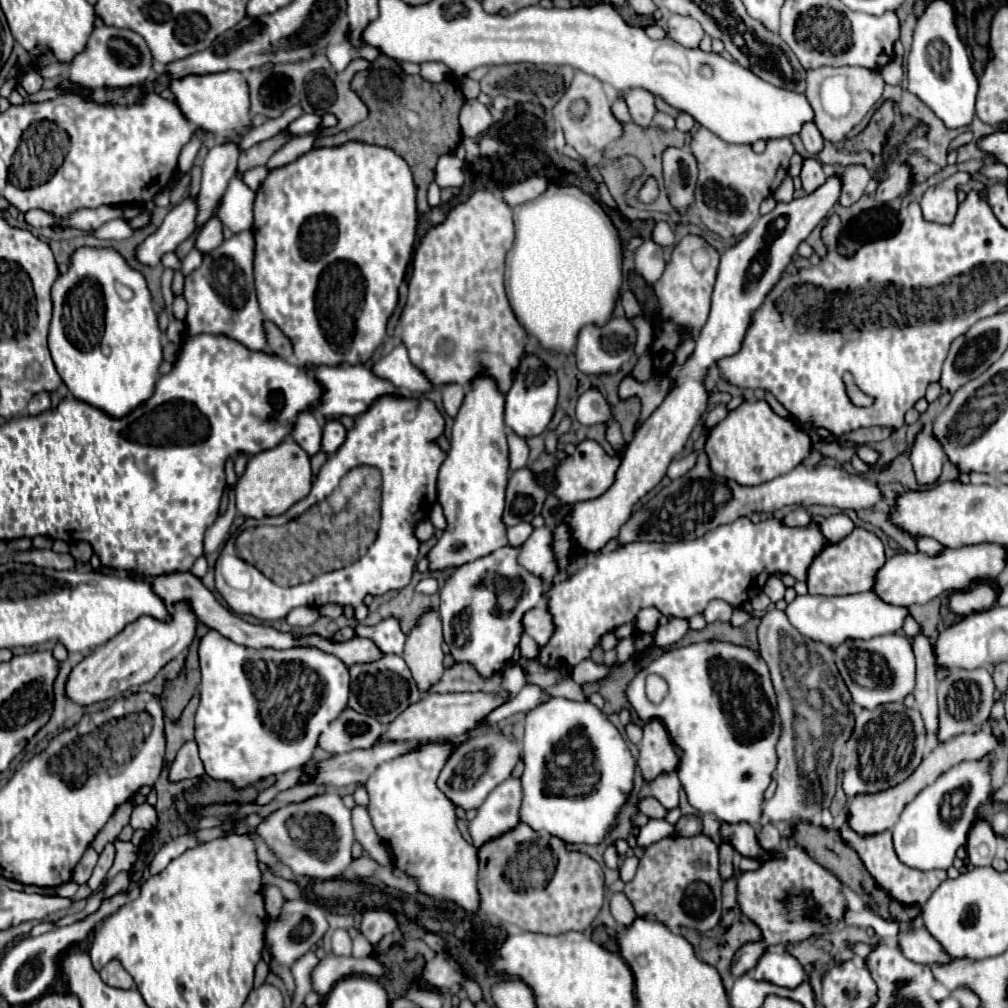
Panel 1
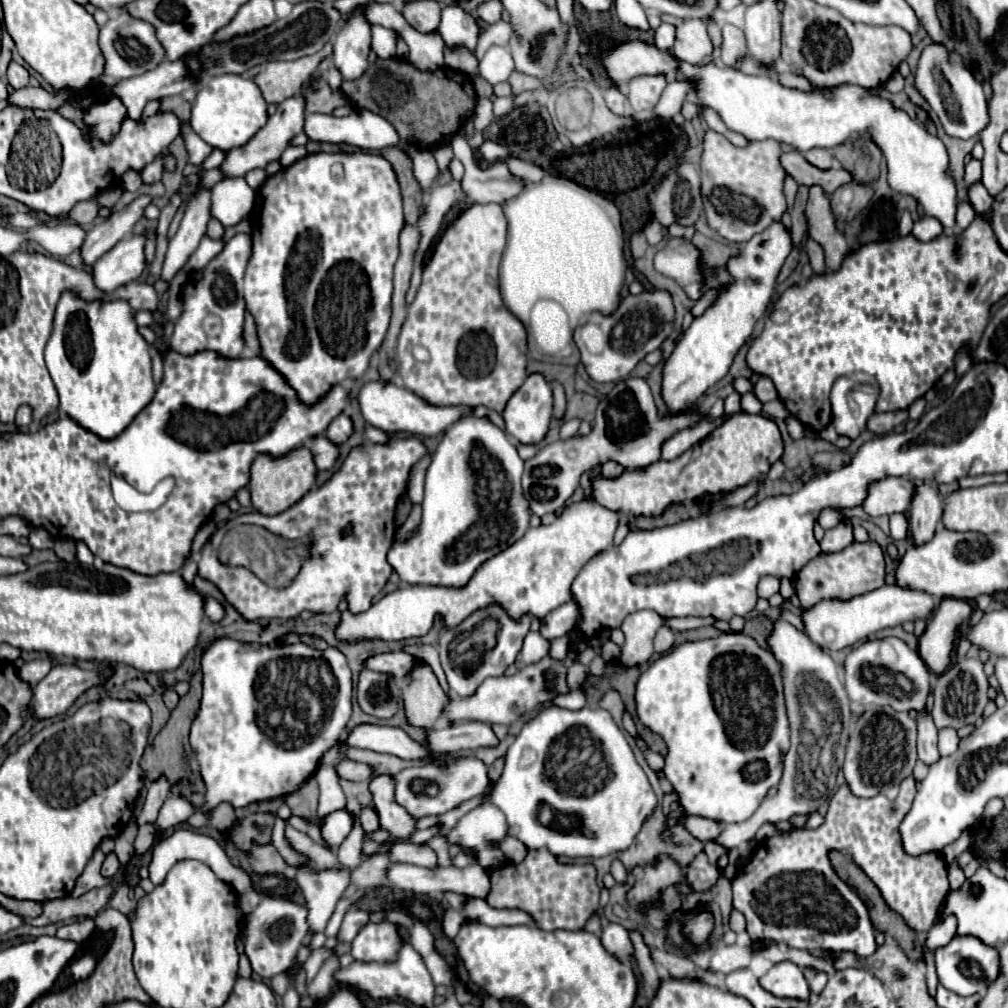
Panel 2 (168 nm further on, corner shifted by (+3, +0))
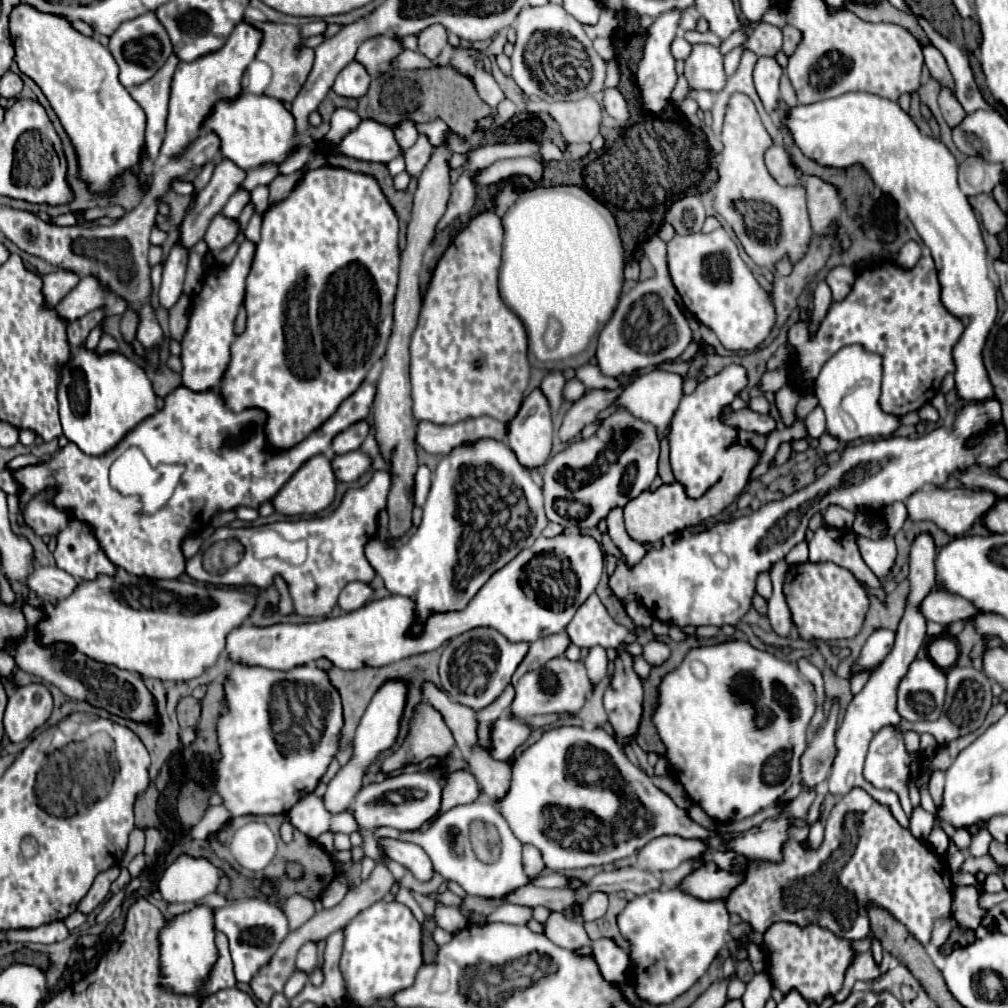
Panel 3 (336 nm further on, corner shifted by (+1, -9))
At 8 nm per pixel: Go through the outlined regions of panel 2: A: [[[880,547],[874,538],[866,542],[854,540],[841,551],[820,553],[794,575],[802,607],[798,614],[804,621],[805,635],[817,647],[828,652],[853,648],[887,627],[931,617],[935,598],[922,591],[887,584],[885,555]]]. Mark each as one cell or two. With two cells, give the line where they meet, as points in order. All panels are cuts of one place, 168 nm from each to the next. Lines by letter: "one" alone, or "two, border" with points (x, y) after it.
A: two, border (886, 584), (865, 593), (853, 595), (847, 599), (825, 598), (809, 607), (802, 608)

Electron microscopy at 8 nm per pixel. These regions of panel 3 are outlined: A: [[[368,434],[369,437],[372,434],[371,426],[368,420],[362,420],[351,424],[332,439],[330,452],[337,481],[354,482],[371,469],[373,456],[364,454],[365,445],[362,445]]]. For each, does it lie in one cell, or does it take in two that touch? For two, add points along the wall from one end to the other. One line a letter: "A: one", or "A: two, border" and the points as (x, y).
A: two, border (363, 448), (347, 451), (332, 455)

